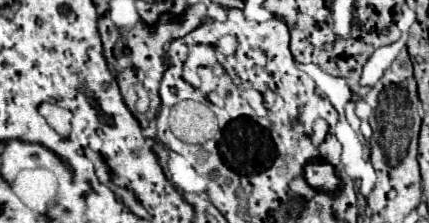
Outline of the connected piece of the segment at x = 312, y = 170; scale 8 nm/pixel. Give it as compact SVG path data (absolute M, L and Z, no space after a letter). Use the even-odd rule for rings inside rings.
M312 160L306 164L306 182L322 192L336 192L340 188L340 178L334 174L334 168L330 164L322 164L318 160Z

